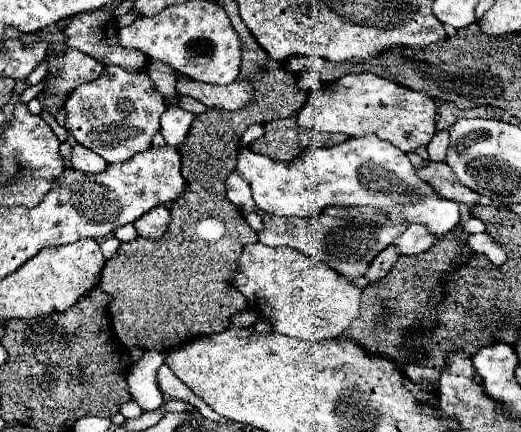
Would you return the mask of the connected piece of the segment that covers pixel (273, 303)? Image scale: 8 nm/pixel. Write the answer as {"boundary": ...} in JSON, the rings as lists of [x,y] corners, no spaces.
{"boundary":[[[262,243],[246,245],[238,261],[234,283],[248,299],[248,309],[274,321],[274,331],[310,343],[338,337],[360,311],[358,287],[348,283],[344,275],[338,275],[326,263],[314,261],[288,247],[268,247]]]}

